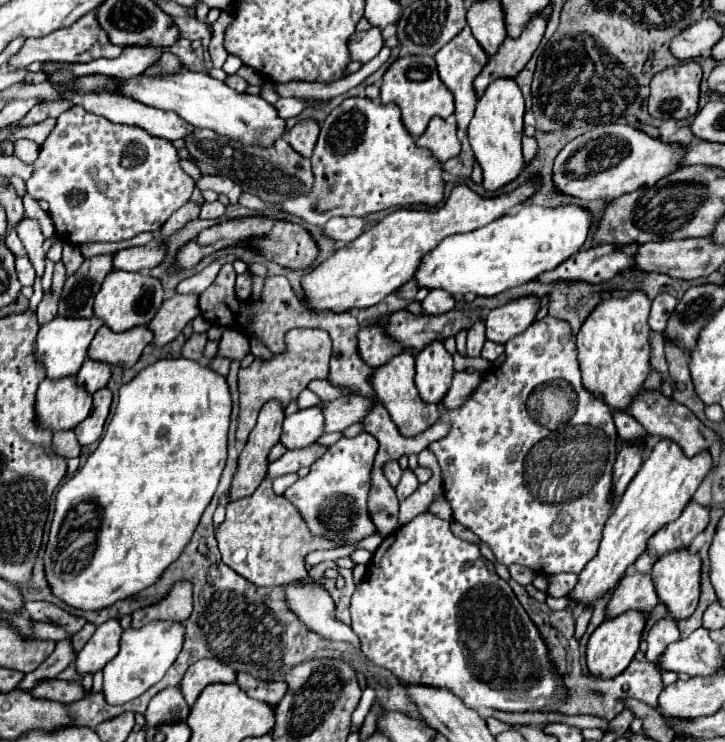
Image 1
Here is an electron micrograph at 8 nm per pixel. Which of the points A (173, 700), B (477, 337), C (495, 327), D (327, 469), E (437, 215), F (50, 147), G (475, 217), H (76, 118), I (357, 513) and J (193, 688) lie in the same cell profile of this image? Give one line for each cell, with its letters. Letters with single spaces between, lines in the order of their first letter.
A
B
C
D I
E G
F H
J

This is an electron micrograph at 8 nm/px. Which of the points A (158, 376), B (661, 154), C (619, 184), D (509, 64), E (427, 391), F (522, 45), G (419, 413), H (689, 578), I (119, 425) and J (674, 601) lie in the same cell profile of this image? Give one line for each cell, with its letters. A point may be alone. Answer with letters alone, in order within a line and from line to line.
A I
B C
D F
E
G
H J

